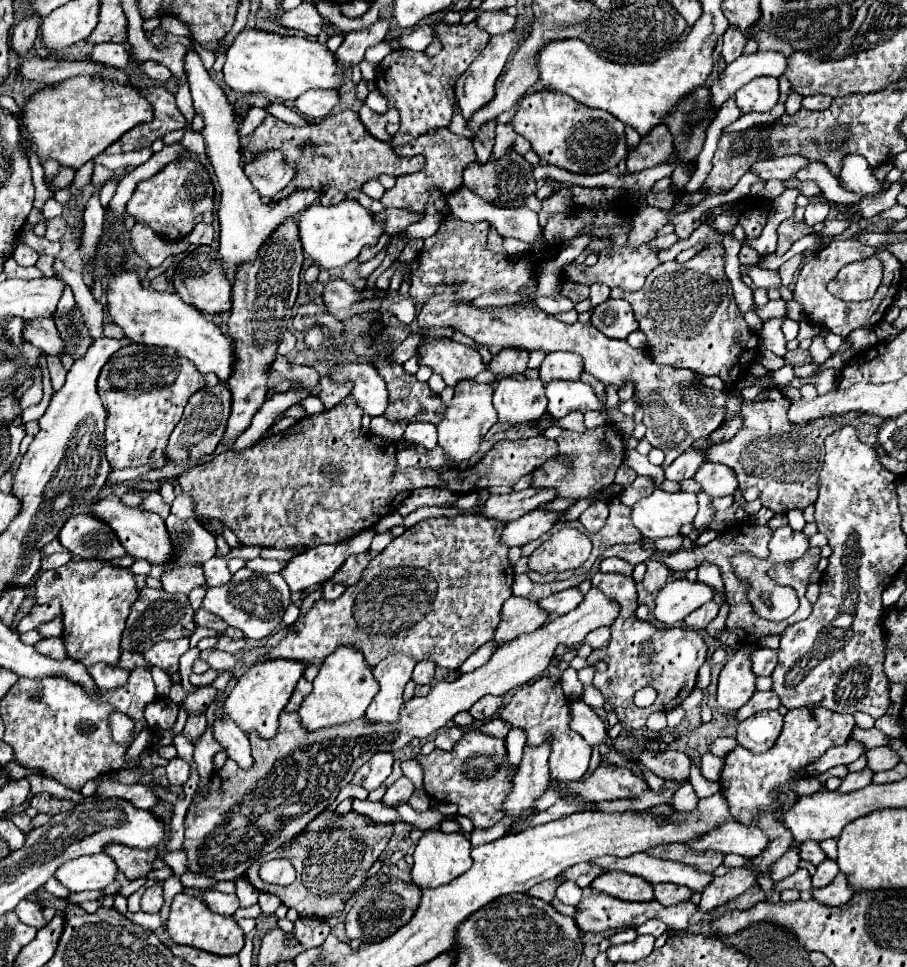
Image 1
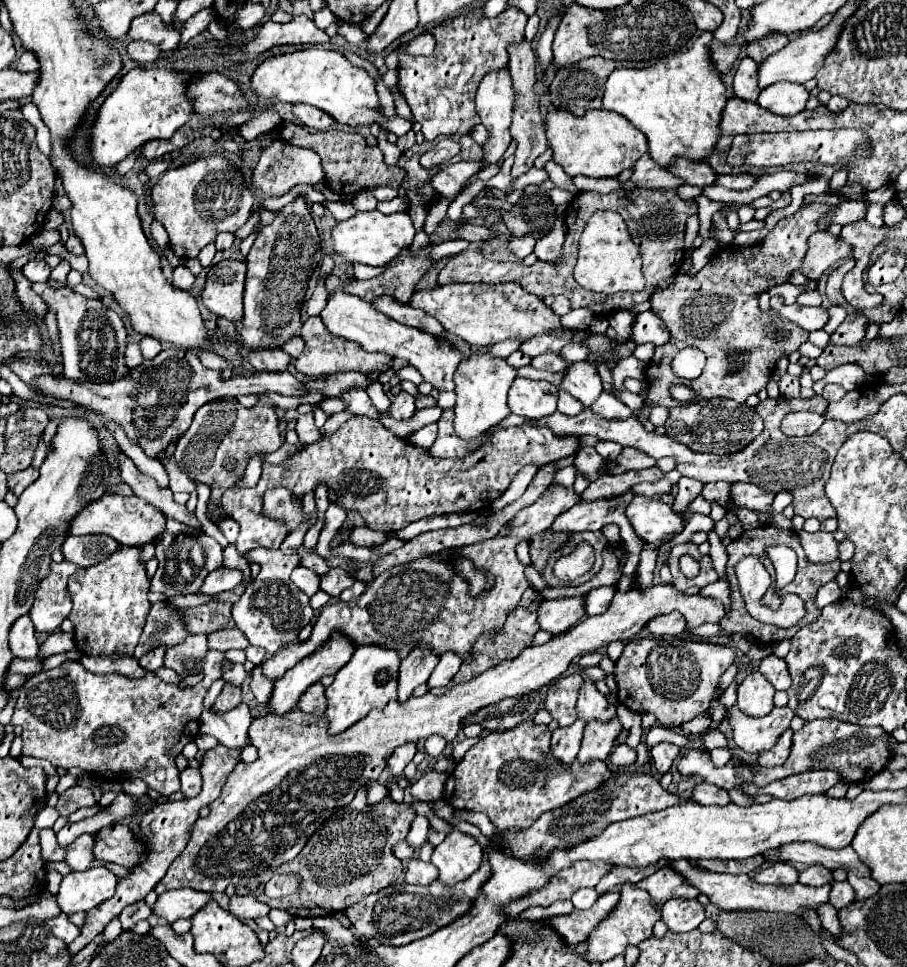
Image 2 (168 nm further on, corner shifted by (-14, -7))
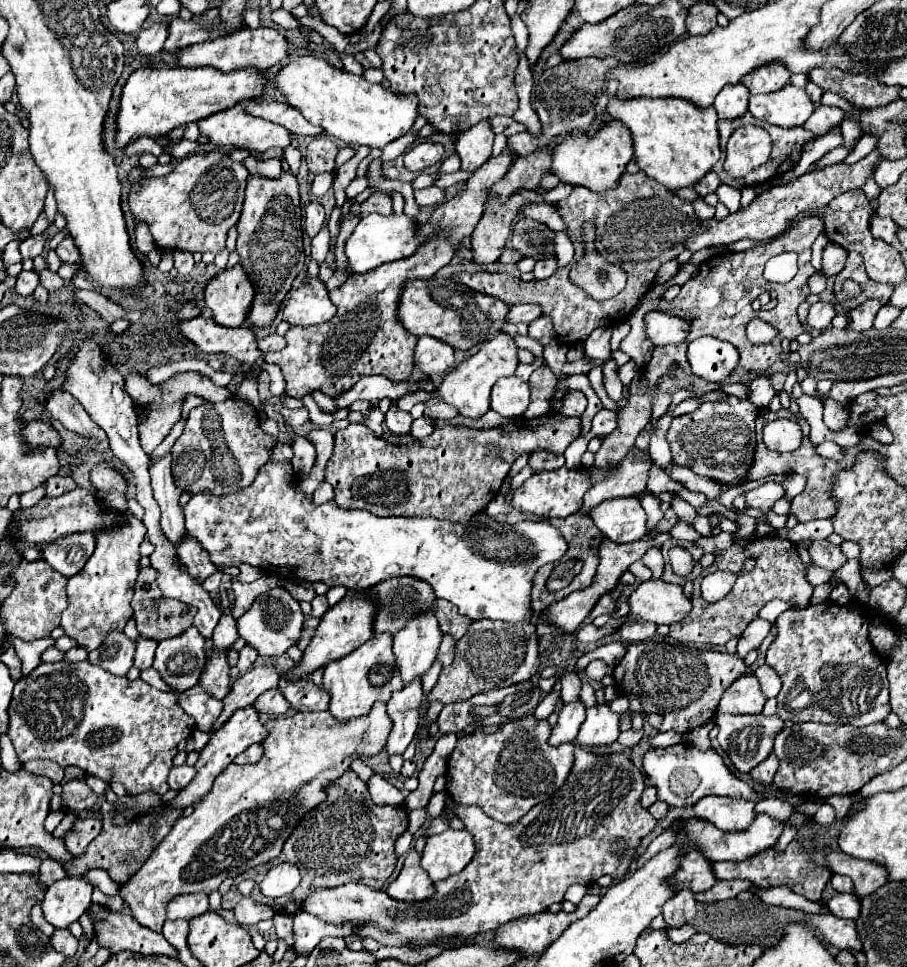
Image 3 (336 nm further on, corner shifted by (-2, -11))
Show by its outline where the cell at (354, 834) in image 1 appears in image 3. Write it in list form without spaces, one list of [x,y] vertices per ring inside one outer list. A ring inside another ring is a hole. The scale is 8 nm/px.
[[[346,771],[342,777],[338,777],[338,781],[334,781],[334,785],[330,785],[330,789],[326,791],[326,801],[322,801],[318,809],[302,817],[302,823],[296,825],[294,833],[286,839],[282,853],[274,861],[270,861],[268,865],[260,865],[258,869],[248,869],[244,875],[236,877],[232,889],[222,897],[222,909],[232,909],[240,901],[238,883],[244,879],[252,879],[256,883],[252,889],[252,897],[258,903],[266,903],[274,911],[286,915],[292,915],[300,907],[300,901],[306,899],[306,895],[318,887],[338,887],[348,881],[358,881],[372,889],[382,889],[382,885],[392,875],[398,861],[394,853],[394,841],[406,829],[408,829],[408,813],[406,809],[402,809],[402,805],[376,805],[370,799],[366,783],[354,771]],[[282,861],[294,863],[300,869],[302,881],[298,889],[294,889],[290,895],[278,899],[264,897],[258,889],[258,883],[264,879],[264,875],[272,865],[278,865]]]

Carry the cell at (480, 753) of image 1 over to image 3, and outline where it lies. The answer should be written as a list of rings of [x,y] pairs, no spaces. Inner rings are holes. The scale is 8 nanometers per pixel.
[[[526,715],[500,725],[494,733],[474,731],[470,737],[460,737],[448,759],[446,793],[462,805],[480,805],[488,817],[500,823],[516,823],[534,805],[548,799],[560,789],[572,769],[574,745],[552,747],[548,743],[550,723]]]

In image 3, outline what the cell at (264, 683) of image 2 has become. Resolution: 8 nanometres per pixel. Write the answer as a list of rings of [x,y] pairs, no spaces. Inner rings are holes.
[[[272,689],[272,691],[266,691],[262,693],[258,699],[256,699],[256,709],[260,713],[268,713],[268,715],[286,715],[290,711],[290,703],[282,697],[280,689]]]

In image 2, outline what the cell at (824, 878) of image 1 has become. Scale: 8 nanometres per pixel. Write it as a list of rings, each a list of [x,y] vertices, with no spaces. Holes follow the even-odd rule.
[[[834,881],[832,883],[832,891],[830,891],[830,903],[840,909],[846,907],[854,901],[854,891],[846,881]]]

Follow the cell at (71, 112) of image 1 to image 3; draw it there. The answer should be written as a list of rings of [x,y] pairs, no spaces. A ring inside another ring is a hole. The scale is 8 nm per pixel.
[[[138,69],[124,85],[118,113],[118,145],[128,145],[134,135],[158,137],[180,125],[196,123],[222,109],[230,109],[240,101],[256,99],[264,93],[266,77],[260,69],[234,69],[234,73],[218,73],[216,69]]]

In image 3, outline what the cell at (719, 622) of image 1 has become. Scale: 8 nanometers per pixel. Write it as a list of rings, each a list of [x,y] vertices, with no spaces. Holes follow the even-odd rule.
[[[679,497],[673,500],[671,507],[676,512],[679,520],[687,523],[688,525],[693,523],[697,516],[696,510],[689,503]]]

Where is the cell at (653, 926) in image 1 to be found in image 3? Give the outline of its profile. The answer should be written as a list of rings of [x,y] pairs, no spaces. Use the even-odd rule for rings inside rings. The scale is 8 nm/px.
[[[680,889],[676,897],[672,897],[664,909],[662,915],[668,923],[668,927],[680,927],[688,923],[696,915],[696,899],[690,889]]]

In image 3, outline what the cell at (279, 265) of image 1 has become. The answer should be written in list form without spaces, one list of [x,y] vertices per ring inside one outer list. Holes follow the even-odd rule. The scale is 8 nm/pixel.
[[[282,171],[278,179],[268,179],[260,175],[248,177],[244,209],[238,221],[238,241],[236,251],[240,255],[240,265],[248,273],[256,297],[250,309],[248,321],[256,327],[268,327],[276,317],[282,299],[292,287],[296,275],[304,269],[304,249],[302,249],[302,227],[300,227],[300,195],[298,179],[290,171]]]

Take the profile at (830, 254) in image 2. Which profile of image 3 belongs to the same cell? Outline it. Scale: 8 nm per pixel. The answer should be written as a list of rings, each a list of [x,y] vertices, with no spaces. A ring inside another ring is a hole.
[[[828,243],[824,247],[824,253],[822,253],[822,269],[820,269],[820,273],[826,275],[826,277],[840,273],[844,263],[846,263],[846,255],[848,255],[846,249]]]

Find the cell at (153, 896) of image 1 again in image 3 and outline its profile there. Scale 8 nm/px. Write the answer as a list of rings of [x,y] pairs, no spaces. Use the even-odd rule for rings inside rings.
[[[178,895],[168,903],[168,919],[194,919],[208,911],[208,895]]]

